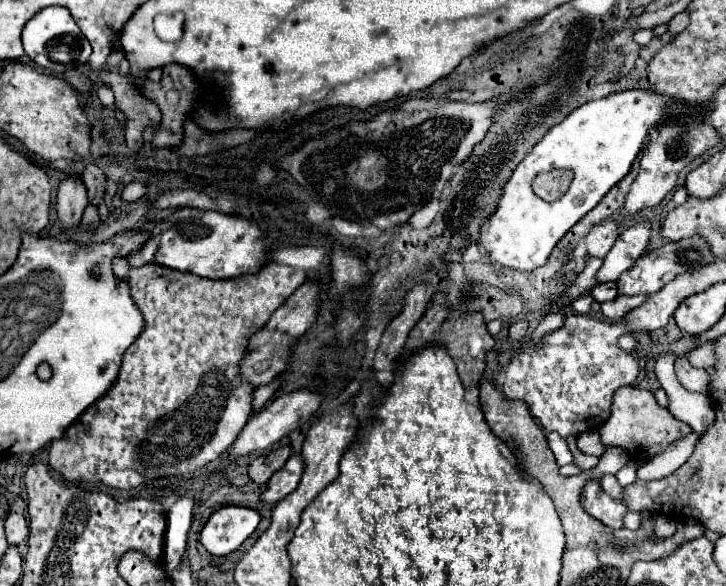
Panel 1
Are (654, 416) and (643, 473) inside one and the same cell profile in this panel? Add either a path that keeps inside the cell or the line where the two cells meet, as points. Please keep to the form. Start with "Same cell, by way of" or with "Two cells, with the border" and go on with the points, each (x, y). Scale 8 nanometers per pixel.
Two cells, with the border (643, 461), (656, 455), (661, 455), (672, 443), (683, 439), (686, 435), (690, 435), (693, 432)

